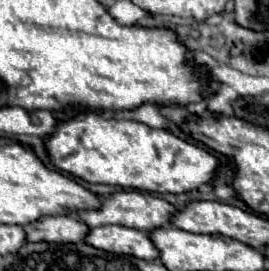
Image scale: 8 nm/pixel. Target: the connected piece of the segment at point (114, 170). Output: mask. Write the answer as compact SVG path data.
M78 114L76 118L62 122L56 130L46 138L48 154L56 168L84 180L90 184L110 184L120 186L126 190L140 190L140 192L158 192L158 194L182 194L190 190L198 190L202 184L210 184L216 176L220 160L212 156L208 150L190 144L168 130L156 130L136 120L124 118L110 118L104 120L100 114Z

